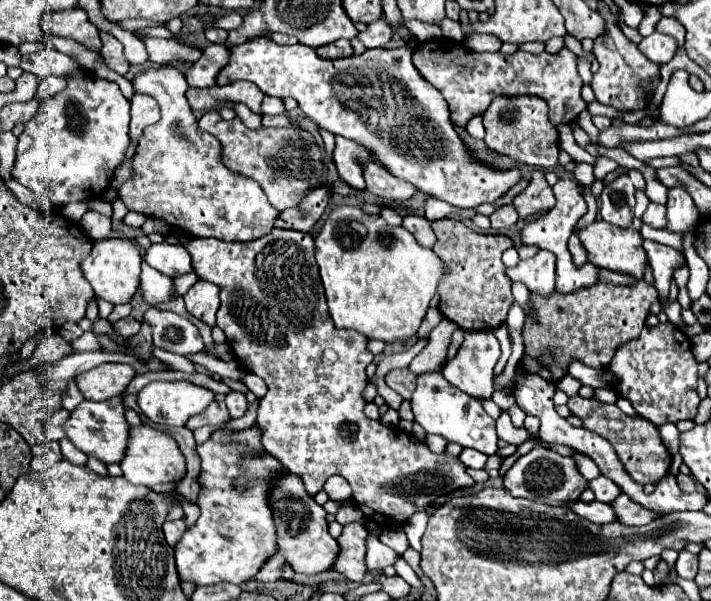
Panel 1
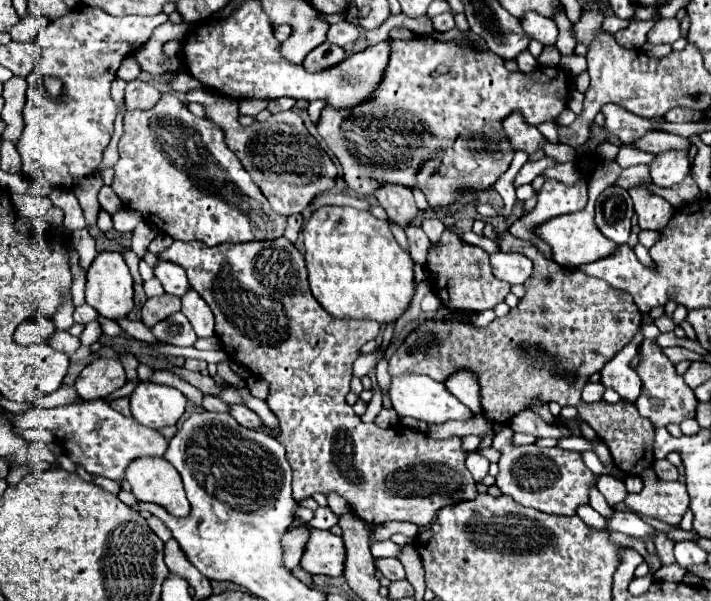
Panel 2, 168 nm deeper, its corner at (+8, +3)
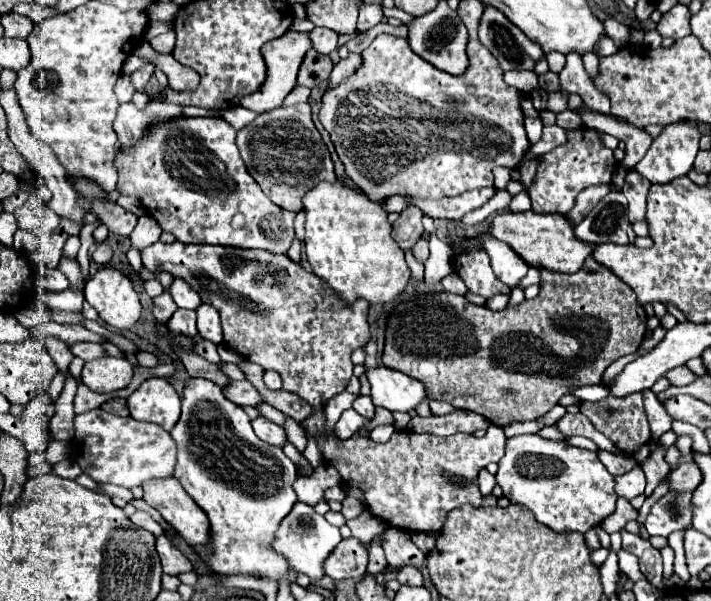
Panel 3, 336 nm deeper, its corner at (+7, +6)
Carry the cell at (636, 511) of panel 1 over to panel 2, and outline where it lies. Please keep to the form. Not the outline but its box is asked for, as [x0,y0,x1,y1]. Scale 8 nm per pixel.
[624,468,690,526]

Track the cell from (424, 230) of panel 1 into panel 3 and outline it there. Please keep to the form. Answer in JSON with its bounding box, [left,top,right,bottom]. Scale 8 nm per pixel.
[413,237,429,263]

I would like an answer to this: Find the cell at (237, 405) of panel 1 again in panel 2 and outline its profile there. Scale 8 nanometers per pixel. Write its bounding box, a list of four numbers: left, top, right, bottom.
[230,406,262,430]

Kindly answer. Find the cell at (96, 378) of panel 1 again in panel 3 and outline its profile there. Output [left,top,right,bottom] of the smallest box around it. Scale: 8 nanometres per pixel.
[83,357,133,393]

